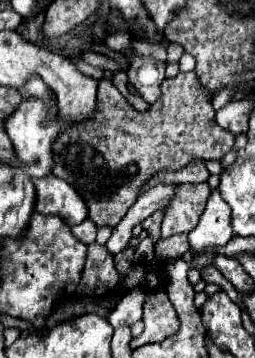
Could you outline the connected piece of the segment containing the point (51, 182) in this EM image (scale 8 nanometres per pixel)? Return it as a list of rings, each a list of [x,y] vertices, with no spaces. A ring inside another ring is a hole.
[[[49,175],[37,177],[37,181],[33,183],[37,189],[35,211],[41,211],[45,215],[57,215],[65,219],[65,223],[71,227],[87,219],[87,205],[67,181]]]

